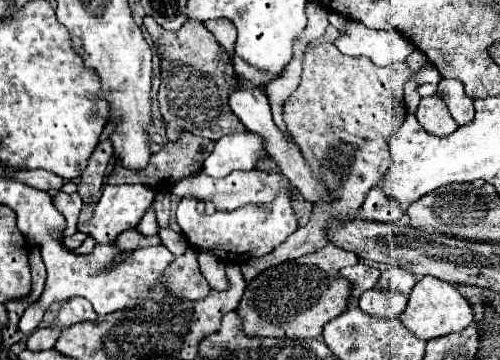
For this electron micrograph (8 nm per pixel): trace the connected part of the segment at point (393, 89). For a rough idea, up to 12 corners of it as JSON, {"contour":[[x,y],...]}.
{"contour":[[306,49],[284,123],[316,181],[306,227],[246,261],[320,251],[390,167],[406,63]]}

